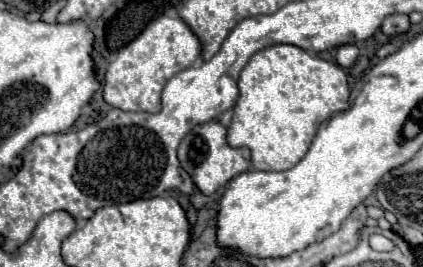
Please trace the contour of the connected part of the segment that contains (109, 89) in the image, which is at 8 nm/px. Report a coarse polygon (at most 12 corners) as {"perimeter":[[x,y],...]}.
{"perimeter":[[158,17],[105,54],[102,97],[122,111],[160,111],[164,69],[202,45],[182,19]]}

